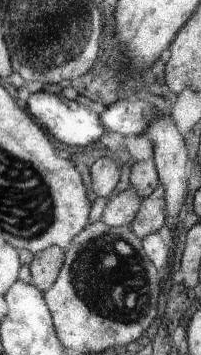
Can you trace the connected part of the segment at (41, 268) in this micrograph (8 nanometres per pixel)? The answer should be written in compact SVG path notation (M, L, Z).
M52 246L44 250L42 254L36 254L30 268L32 268L32 284L38 286L42 292L52 290L56 286L58 276L62 274L62 268L66 264L66 250L60 246Z

